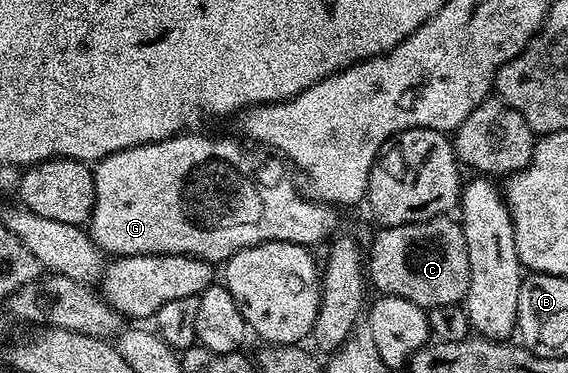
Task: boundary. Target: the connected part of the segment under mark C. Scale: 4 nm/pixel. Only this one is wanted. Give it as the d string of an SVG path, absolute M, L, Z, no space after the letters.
M450 215L432 217L412 225L382 227L368 250L368 279L378 293L395 295L404 301L412 301L417 307L429 309L440 305L461 304L468 293L468 245L464 241L462 224Z

